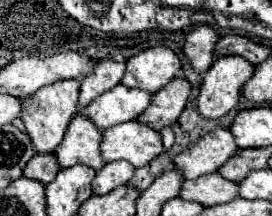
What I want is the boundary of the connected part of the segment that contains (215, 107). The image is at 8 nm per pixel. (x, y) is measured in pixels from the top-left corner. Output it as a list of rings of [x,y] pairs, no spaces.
[[[236,54],[218,58],[206,72],[200,88],[200,114],[204,118],[218,120],[226,116],[232,108],[236,108],[238,100],[242,98],[242,88],[248,82],[248,78],[254,76],[254,70],[256,66],[252,62]]]

